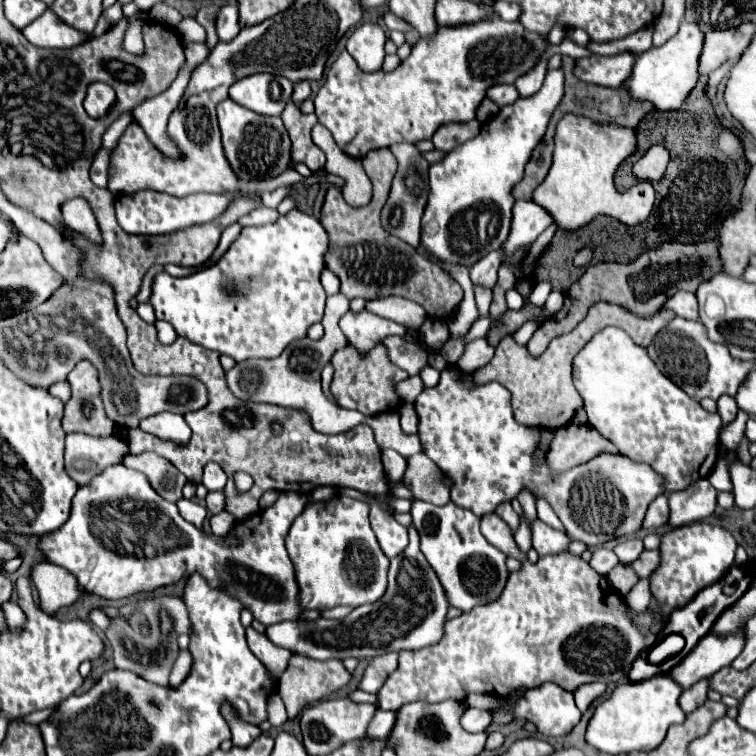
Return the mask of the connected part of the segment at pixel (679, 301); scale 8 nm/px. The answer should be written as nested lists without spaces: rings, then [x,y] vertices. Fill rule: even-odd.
[[[676,291],[676,295],[666,299],[662,309],[672,311],[678,317],[684,317],[684,319],[698,319],[696,297],[694,297],[694,293],[688,293],[688,291]]]

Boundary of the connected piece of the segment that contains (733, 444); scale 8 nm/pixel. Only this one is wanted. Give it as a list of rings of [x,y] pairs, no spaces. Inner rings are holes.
[[[742,409],[738,411],[736,415],[736,421],[728,423],[724,429],[722,429],[722,445],[736,451],[744,439],[744,425],[748,421],[748,413],[744,413]]]

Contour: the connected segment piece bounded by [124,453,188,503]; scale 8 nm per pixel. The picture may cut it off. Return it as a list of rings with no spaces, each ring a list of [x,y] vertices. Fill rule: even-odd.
[[[140,453],[140,455],[128,455],[124,463],[128,469],[144,473],[152,489],[166,501],[174,503],[182,497],[182,487],[188,479],[168,459],[156,453]]]

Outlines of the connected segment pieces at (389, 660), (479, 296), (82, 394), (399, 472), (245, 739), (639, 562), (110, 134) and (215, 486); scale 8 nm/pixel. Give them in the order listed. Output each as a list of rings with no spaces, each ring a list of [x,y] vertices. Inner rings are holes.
[[[384,653],[374,657],[372,663],[366,667],[358,689],[366,693],[376,693],[380,685],[384,685],[384,681],[388,679],[388,675],[396,669],[396,665],[398,665],[398,653]]]
[[[474,285],[474,294],[476,307],[478,307],[478,317],[482,319],[482,317],[486,317],[486,315],[488,315],[488,307],[490,307],[490,295],[492,295],[492,291],[488,291],[488,289],[484,289],[484,287]]]
[[[80,361],[68,375],[72,397],[64,405],[62,427],[66,433],[110,437],[115,432],[115,424],[104,413],[96,377],[98,373],[88,361]]]
[[[391,449],[383,450],[381,459],[388,477],[393,481],[401,481],[406,471],[407,460]]]
[[[222,707],[222,713],[224,713],[224,717],[228,719],[228,723],[232,723],[232,727],[234,727],[234,735],[232,735],[232,743],[236,745],[236,747],[246,747],[246,745],[250,745],[262,731],[256,727],[256,725],[250,725],[250,723],[244,723],[244,721],[240,721],[236,715],[234,715],[234,711],[230,709],[230,707]]]
[[[642,551],[640,557],[630,563],[630,567],[636,571],[636,575],[640,579],[646,579],[652,573],[652,569],[656,569],[658,563],[660,563],[660,553],[658,551]]]
[[[123,113],[118,117],[112,125],[104,133],[104,139],[102,139],[102,147],[105,149],[113,149],[121,135],[124,133],[128,125],[131,123],[132,114]]]
[[[208,463],[204,467],[204,477],[202,477],[202,483],[208,491],[222,491],[226,487],[226,473],[222,471],[222,467],[218,463]]]

